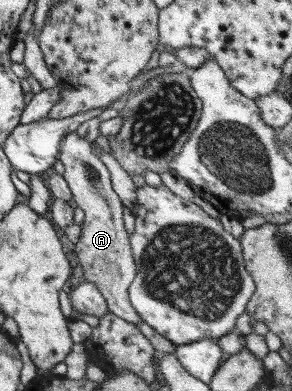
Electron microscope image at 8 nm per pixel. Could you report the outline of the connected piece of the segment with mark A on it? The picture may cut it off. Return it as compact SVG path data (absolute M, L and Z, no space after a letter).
M75 131L65 135L59 143L58 160L64 166L61 175L72 194L73 202L84 212L80 237L74 244L75 256L79 262L77 273L97 288L105 300L107 311L137 326L137 323L141 324L142 321L130 306L127 295L127 288L135 277L135 264L129 234L122 221L124 205L111 189L109 173L90 149L90 143L77 136Z

